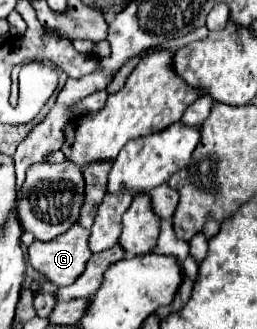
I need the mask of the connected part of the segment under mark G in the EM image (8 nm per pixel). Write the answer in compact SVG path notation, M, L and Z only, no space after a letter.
M74 225L66 235L58 235L58 239L48 242L34 240L28 247L28 261L42 273L42 277L50 279L58 287L70 285L78 275L82 275L92 257L88 239L90 229Z

